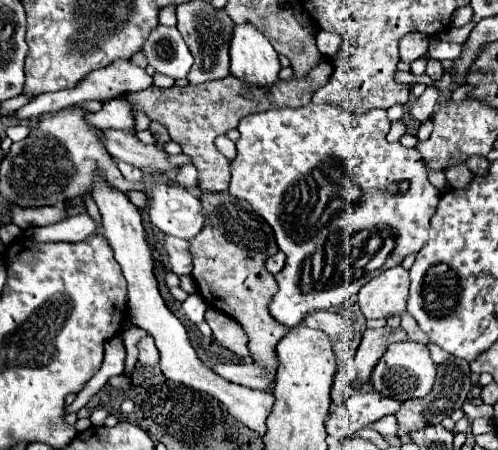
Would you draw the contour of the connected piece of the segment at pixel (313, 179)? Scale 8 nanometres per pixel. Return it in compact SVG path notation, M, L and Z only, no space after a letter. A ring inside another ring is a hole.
M307 104L303 108L281 108L281 110L267 110L267 112L259 112L259 114L249 114L245 116L241 122L239 122L239 132L241 132L241 138L237 140L237 158L231 162L231 184L229 184L229 194L233 198L239 198L239 200L245 200L251 204L251 208L267 220L267 224L273 228L275 232L275 238L277 238L277 244L279 244L279 250L285 252L287 260L285 260L285 266L281 272L275 274L275 280L279 284L279 290L277 294L273 296L273 302L271 302L271 314L275 320L279 320L281 324L293 328L295 324L299 324L305 314L311 314L315 310L329 310L333 306L339 306L343 300L347 300L351 294L357 294L359 288L363 284L367 284L369 280L373 280L375 276L379 276L381 272L393 268L393 266L399 266L403 262L403 258L407 254L417 254L429 240L429 222L437 210L437 204L439 204L439 190L435 186L431 186L431 182L427 180L427 172L425 172L425 166L421 162L421 154L417 150L411 150L411 148L405 148L401 144L389 144L385 140L387 132L389 132L389 120L387 120L387 112L369 112L369 116L351 116L347 114L345 110L341 108L333 108L329 104ZM385 238L391 238L395 248L393 252L387 256L385 264L379 268L379 270L373 270L369 272L367 270L367 264L369 260L383 248L385 244Z

